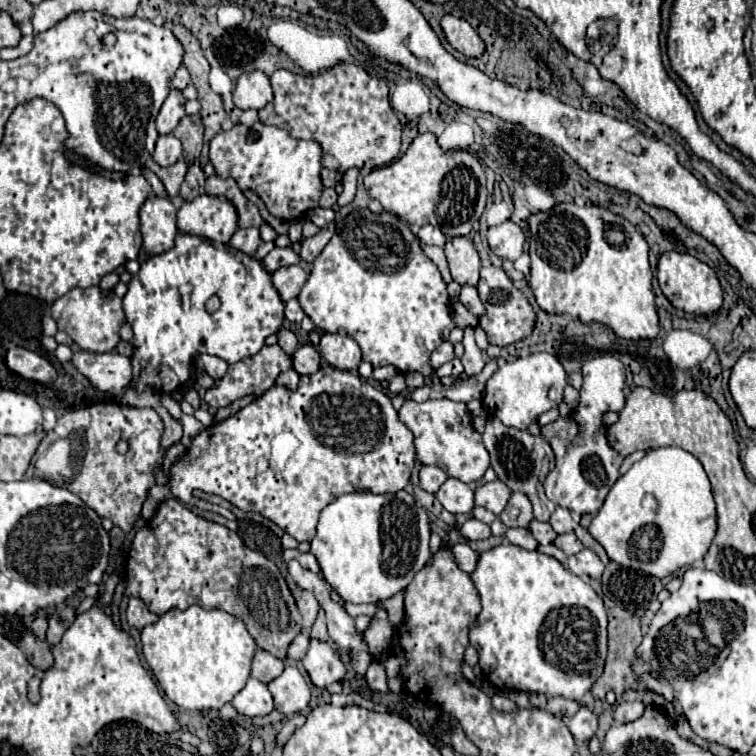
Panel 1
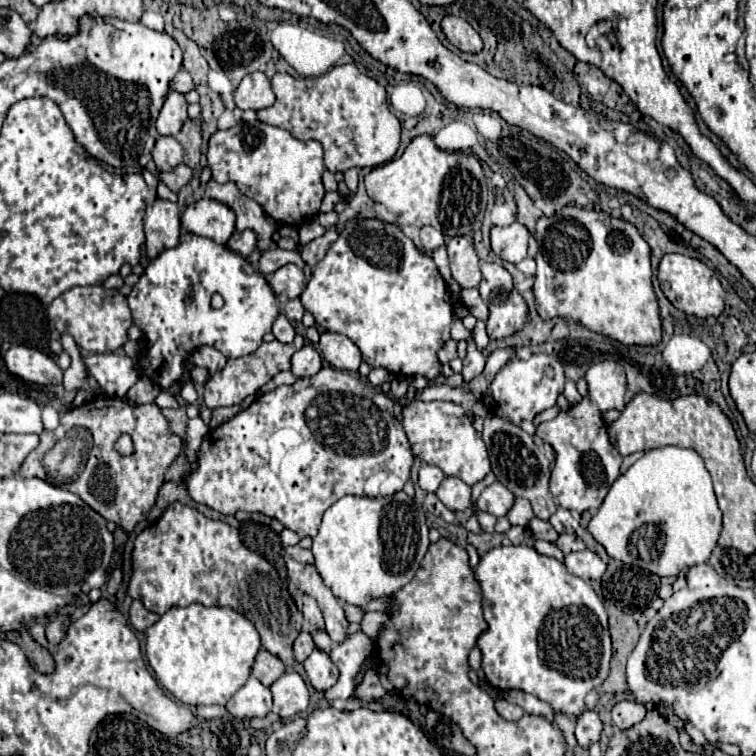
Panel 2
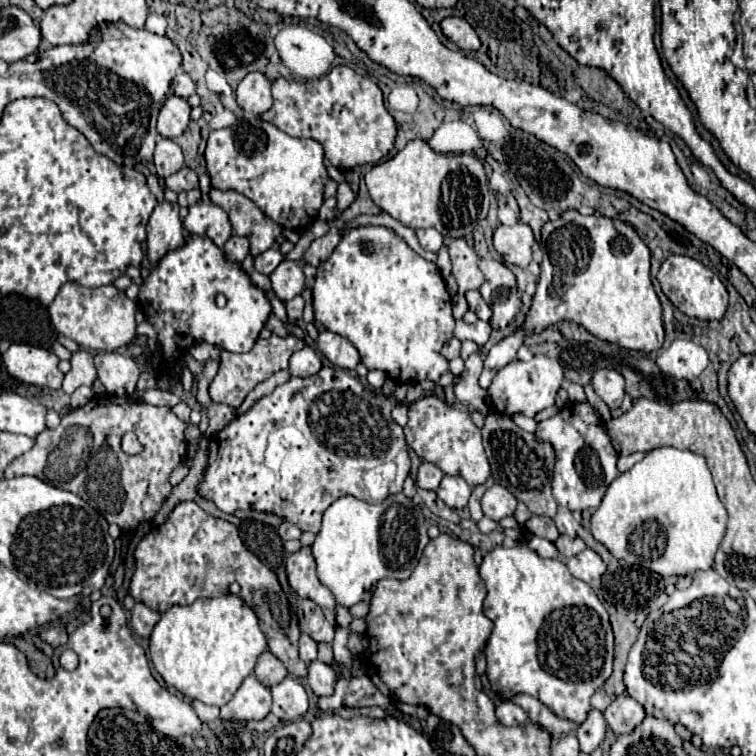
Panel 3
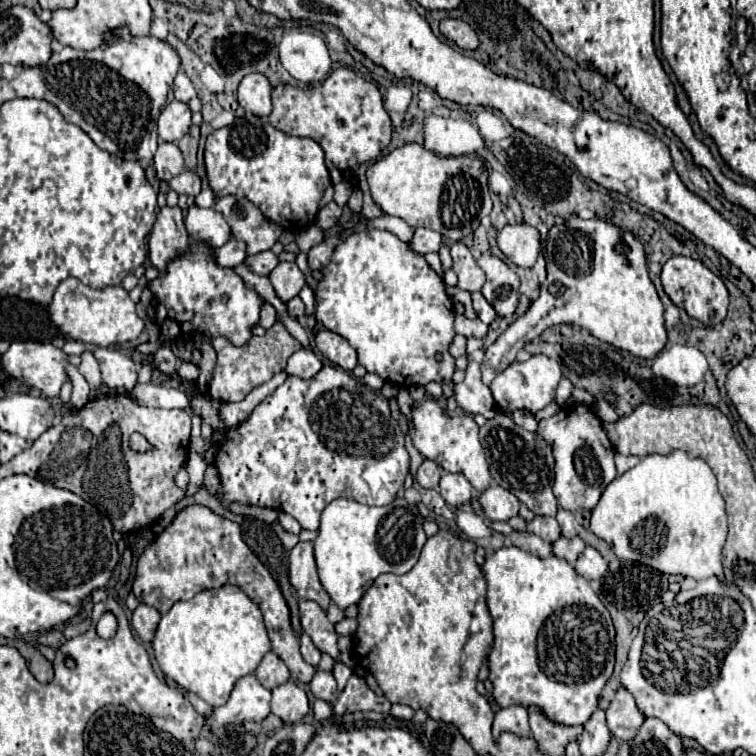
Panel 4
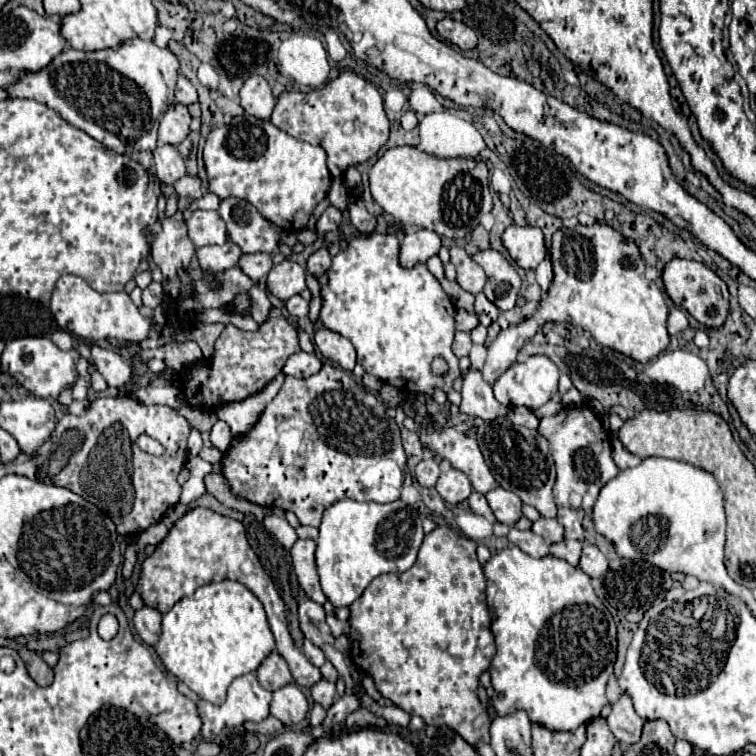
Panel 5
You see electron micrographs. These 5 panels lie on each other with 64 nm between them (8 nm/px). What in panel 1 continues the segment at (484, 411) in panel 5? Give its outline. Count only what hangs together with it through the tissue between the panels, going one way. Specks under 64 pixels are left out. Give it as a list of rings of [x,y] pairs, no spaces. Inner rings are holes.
[[[466,326],[464,328],[464,340],[462,340],[466,352],[462,356],[462,364],[464,364],[464,372],[466,376],[476,376],[482,372],[484,368],[484,356],[482,356],[482,350],[476,346],[474,342],[474,328],[472,326]]]

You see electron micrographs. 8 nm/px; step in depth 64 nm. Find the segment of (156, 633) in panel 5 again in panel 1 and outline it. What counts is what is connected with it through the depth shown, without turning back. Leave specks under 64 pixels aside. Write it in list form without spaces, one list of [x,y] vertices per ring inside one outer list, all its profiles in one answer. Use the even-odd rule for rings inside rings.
[[[130,598],[128,602],[128,610],[126,610],[126,616],[128,616],[128,624],[142,630],[144,626],[148,624],[154,624],[158,620],[156,614],[152,614],[146,604],[140,600],[140,598]]]

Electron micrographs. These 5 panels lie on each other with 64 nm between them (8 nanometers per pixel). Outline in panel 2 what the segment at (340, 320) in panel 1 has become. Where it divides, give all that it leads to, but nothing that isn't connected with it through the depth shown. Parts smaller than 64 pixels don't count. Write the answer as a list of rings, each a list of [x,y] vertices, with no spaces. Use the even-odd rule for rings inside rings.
[[[362,218],[356,224],[346,224],[324,260],[316,264],[300,298],[304,308],[314,314],[318,326],[328,332],[346,334],[352,340],[370,368],[386,368],[394,376],[424,376],[426,380],[434,380],[442,372],[436,352],[450,340],[450,326],[454,322],[452,300],[434,260],[420,254],[398,226],[378,218]]]

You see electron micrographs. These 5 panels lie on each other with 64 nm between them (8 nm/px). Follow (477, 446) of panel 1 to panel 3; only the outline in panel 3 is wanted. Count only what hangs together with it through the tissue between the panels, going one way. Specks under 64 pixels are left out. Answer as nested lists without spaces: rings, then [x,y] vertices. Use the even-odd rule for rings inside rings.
[[[424,396],[410,406],[404,436],[408,446],[414,448],[422,460],[436,464],[444,474],[462,476],[472,488],[484,484],[490,476],[490,464],[484,454],[480,428],[472,422],[466,410],[448,406],[438,396]]]

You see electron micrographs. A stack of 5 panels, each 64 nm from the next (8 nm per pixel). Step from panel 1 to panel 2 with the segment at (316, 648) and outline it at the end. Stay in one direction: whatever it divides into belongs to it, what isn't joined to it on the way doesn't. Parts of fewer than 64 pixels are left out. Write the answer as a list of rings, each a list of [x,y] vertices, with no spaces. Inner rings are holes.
[[[318,648],[304,662],[304,670],[306,670],[306,676],[308,676],[310,686],[316,692],[330,690],[336,684],[336,680],[338,680],[338,668],[332,664],[330,656],[324,654],[324,652],[320,652]]]

